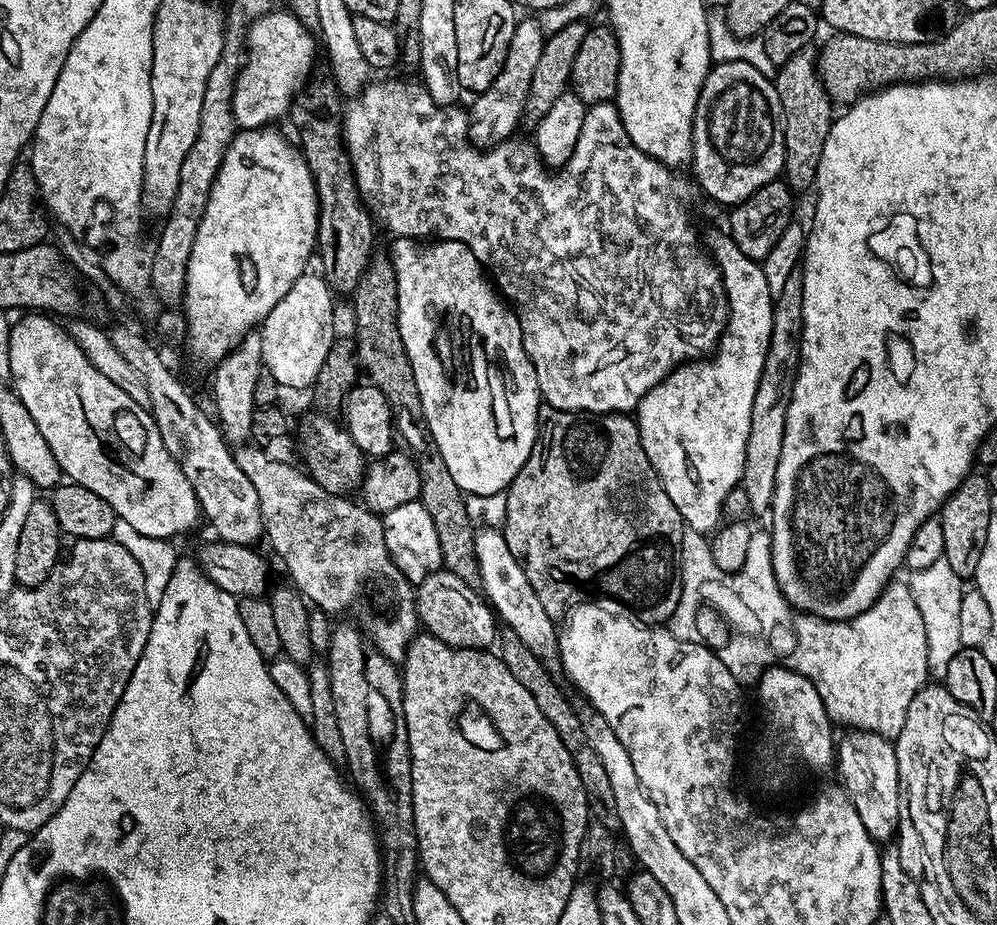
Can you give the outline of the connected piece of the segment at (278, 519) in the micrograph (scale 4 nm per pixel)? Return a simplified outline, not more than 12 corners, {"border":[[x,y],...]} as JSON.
{"border":[[256,444],[233,456],[265,539],[390,663],[419,627],[383,521]]}

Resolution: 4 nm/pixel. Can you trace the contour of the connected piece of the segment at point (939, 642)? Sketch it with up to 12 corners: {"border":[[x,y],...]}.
{"border":[[947,560],[912,572],[929,675],[942,680],[963,647],[964,580]]}

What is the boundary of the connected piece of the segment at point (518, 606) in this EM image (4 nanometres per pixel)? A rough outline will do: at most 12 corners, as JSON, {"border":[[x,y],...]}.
{"border":[[503,531],[474,536],[479,587],[504,628],[536,656],[558,628]]}

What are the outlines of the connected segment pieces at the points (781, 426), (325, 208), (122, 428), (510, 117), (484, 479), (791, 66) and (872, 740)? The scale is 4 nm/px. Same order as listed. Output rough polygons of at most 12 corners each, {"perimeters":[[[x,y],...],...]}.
{"perimeters":[[[802,274],[772,301],[742,487],[772,515],[786,410],[800,372]],[[309,83],[290,120],[316,183],[316,247],[333,293],[374,255],[374,221],[344,147],[335,83]],[[24,314],[10,387],[63,475],[139,534],[200,503],[151,411]],[[521,19],[498,78],[473,99],[468,138],[485,149],[521,127],[546,33]],[[398,236],[398,330],[469,496],[536,441],[516,313],[462,242]],[[809,46],[775,69],[782,179],[813,187],[834,119]],[[848,730],[834,772],[877,842],[900,827],[893,741]]]}

